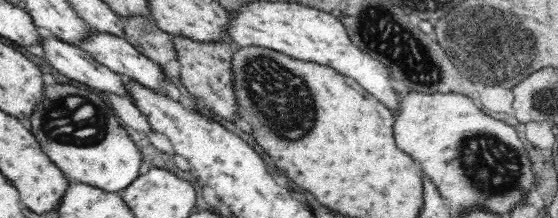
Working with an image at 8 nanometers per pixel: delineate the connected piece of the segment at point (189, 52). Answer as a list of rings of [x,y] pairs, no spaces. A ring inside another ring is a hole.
[[[182,35],[173,37],[172,42],[176,49],[176,58],[180,62],[180,79],[186,90],[196,98],[204,100],[204,105],[214,113],[226,120],[243,125],[236,104],[236,94],[234,94],[232,77],[232,55],[234,53],[229,42],[201,43]]]

